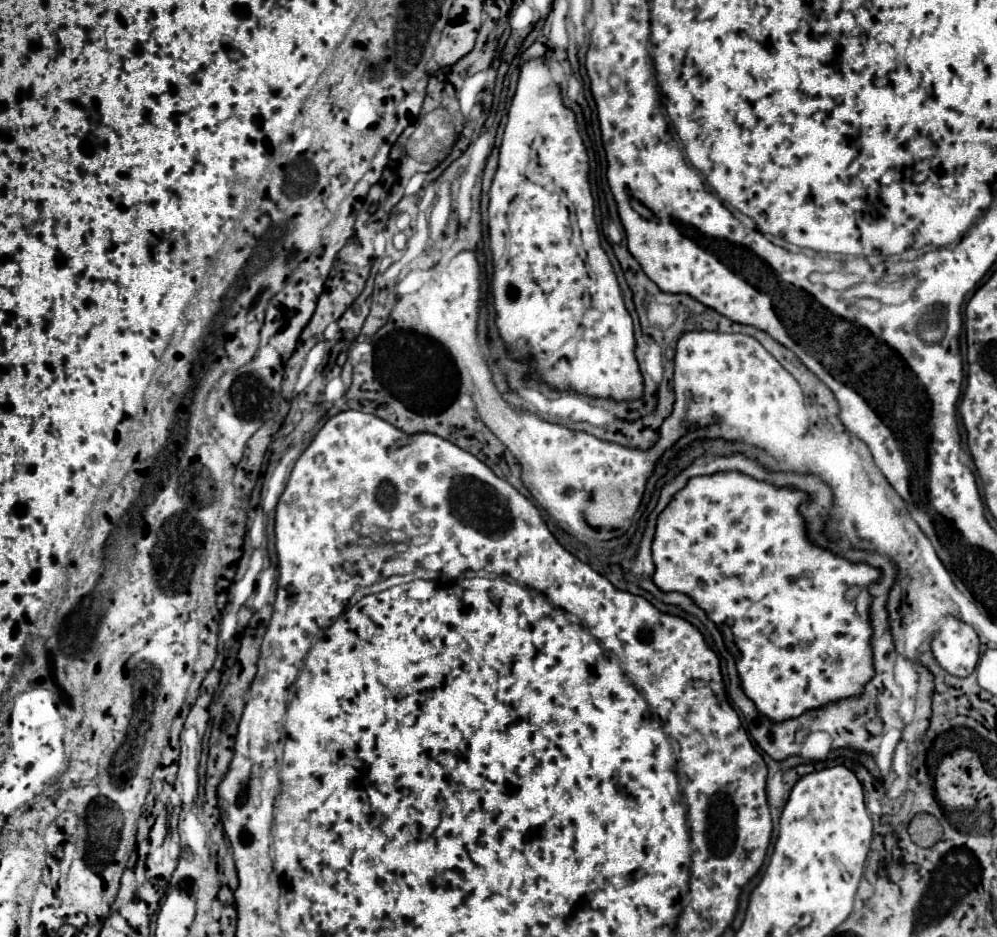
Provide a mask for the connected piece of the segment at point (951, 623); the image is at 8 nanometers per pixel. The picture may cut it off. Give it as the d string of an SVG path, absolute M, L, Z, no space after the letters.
M945 615L933 635L931 651L947 673L967 677L979 661L979 637L971 625L953 615Z

